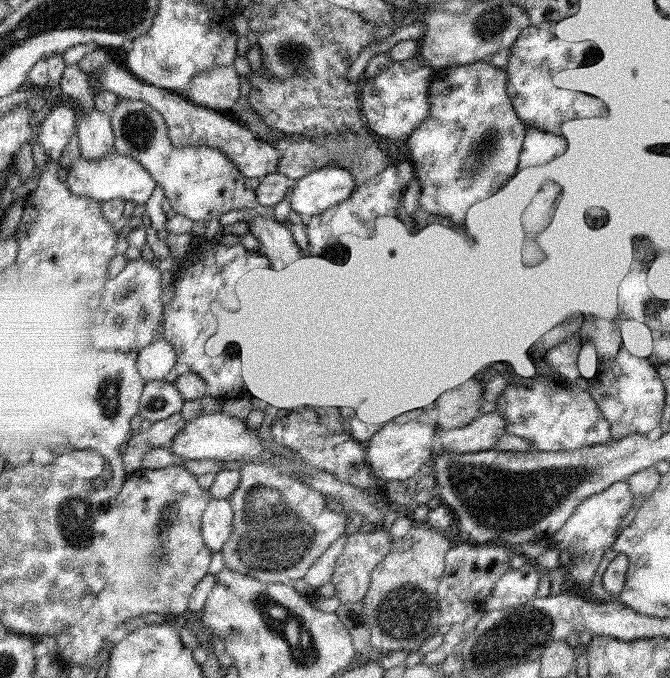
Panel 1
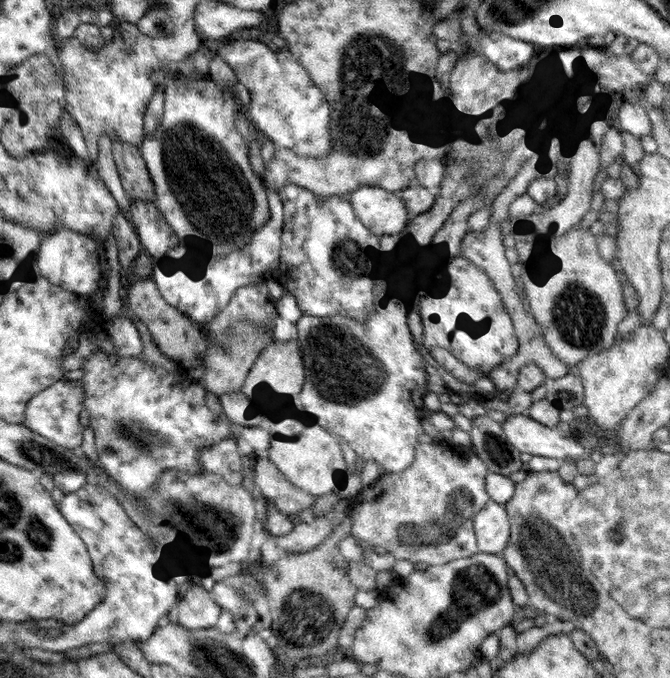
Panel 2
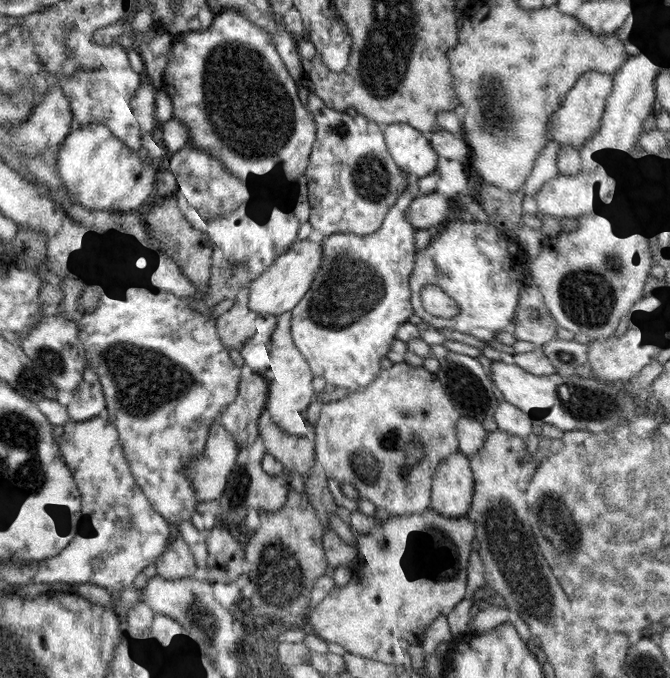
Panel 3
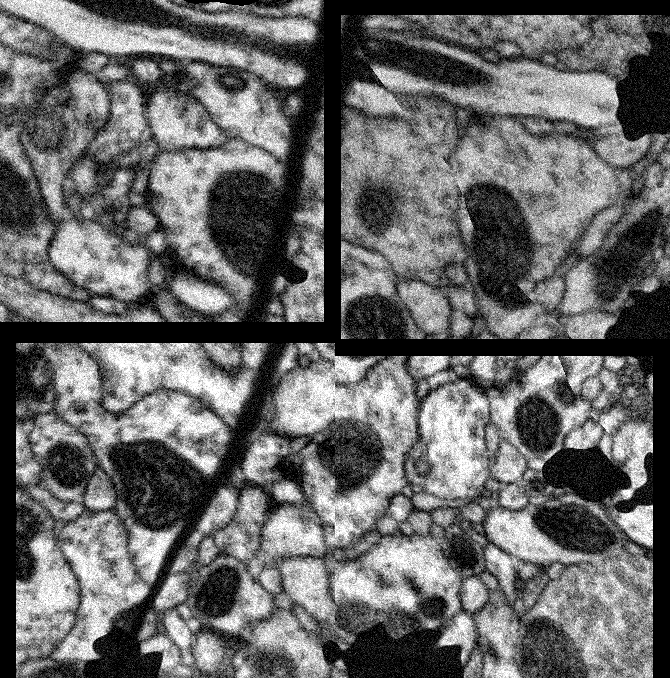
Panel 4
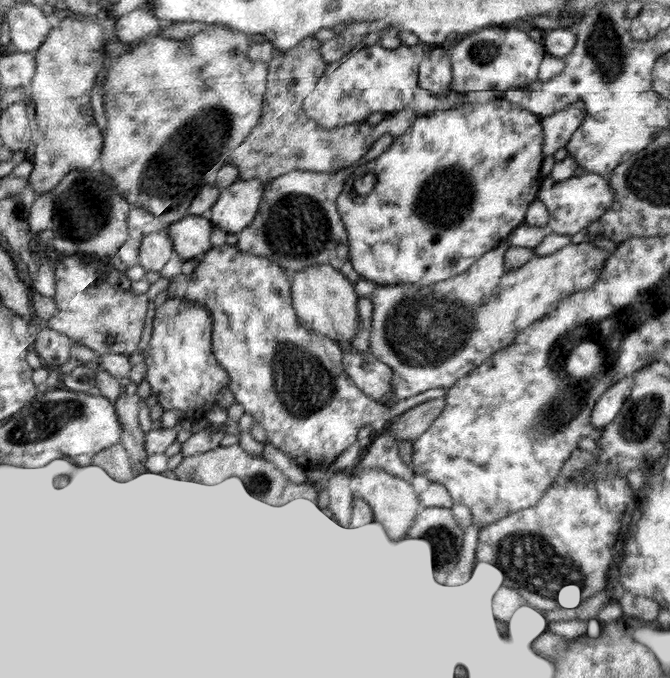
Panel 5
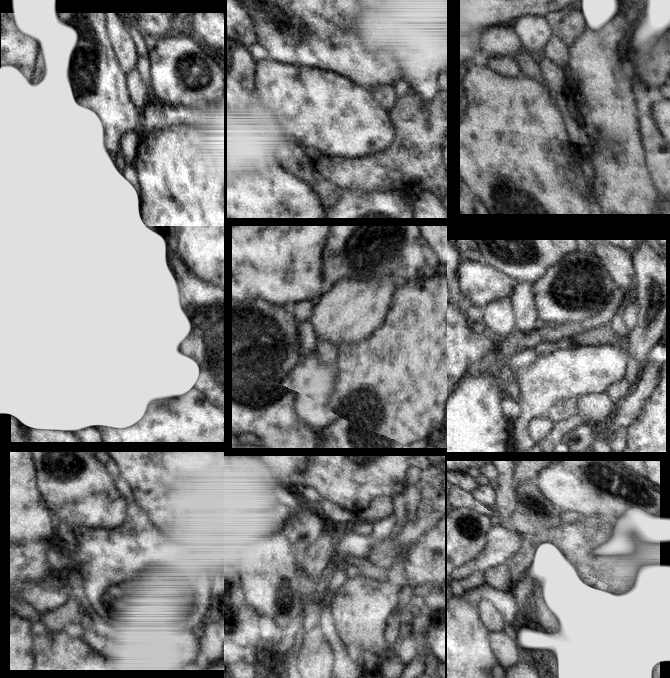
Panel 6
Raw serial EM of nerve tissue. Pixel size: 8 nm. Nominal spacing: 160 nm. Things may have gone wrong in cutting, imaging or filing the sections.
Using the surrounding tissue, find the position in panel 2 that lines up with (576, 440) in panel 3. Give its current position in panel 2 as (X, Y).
(605, 471)

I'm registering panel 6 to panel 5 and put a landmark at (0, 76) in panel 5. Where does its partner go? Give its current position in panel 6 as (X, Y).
(669, 121)

